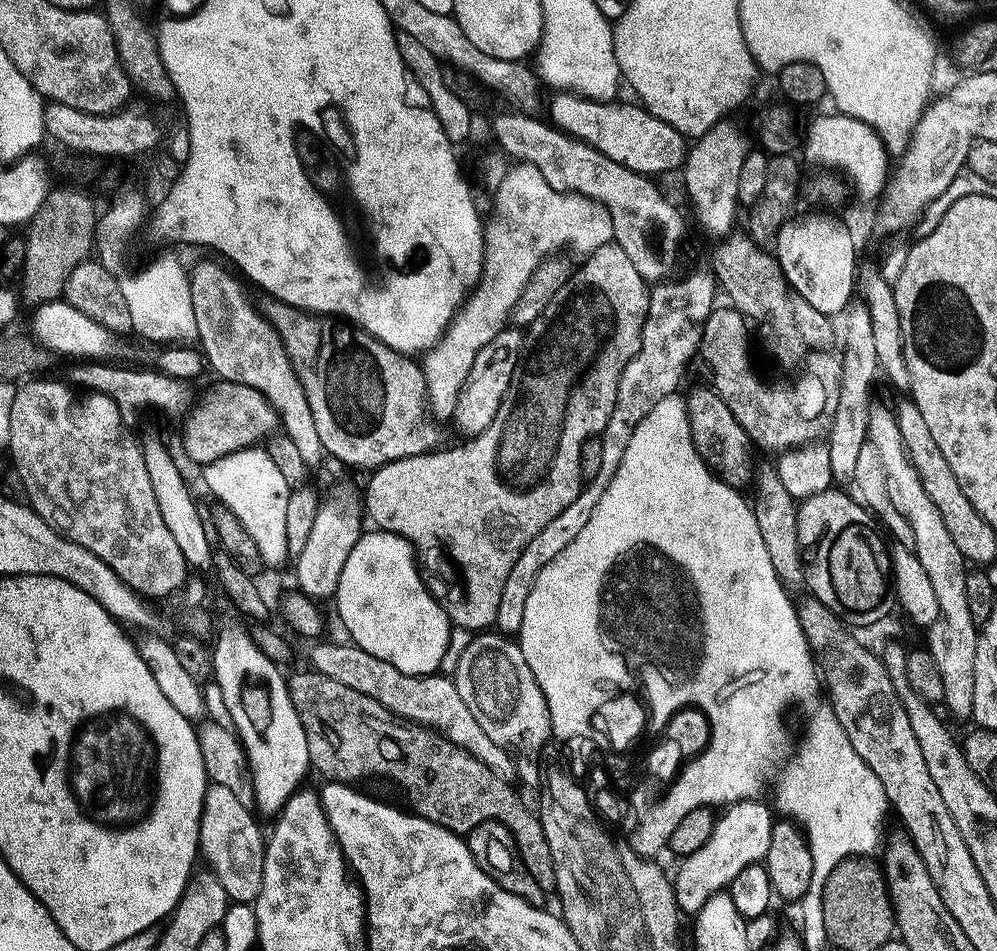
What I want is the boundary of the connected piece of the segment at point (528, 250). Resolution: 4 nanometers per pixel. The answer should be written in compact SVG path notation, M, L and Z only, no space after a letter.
M523 163L514 167L507 171L505 179L495 189L494 222L496 226L489 227L486 232L486 264L489 278L490 276L492 278L490 282L485 281L475 289L465 308L445 333L444 339L434 351L427 355L428 363L424 362L422 366L423 375L428 382L431 409L437 417L442 416L446 420L453 417L453 407L446 406L446 402L451 403L460 396L479 352L507 329L509 325L507 319L511 316L512 310L519 307L524 291L545 261L543 258L564 248L572 248L580 258L587 258L598 251L603 251L615 241L612 215L602 204L585 200L583 197L556 192L545 181L542 172L532 164Z

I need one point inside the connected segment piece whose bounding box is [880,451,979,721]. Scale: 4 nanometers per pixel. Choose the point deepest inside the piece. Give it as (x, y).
(952, 639)

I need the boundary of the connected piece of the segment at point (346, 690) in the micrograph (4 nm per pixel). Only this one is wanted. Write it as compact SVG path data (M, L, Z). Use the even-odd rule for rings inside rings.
M315 670L307 671L308 672L298 673L294 678L292 676L291 679L288 680L288 688L290 698L293 699L294 707L298 712L298 717L302 720L302 727L306 732L307 745L309 746L309 756L312 759L311 767L315 769L316 772L317 770L320 771L322 775L328 776L324 778L332 782L356 782L352 780L360 780L363 776L370 775L371 772L380 772L388 764L389 774L392 775L398 783L405 784L408 788L413 788L413 790L424 799L424 809L422 809L423 815L427 817L427 819L436 821L436 823L442 825L442 827L449 828L451 832L457 834L470 834L478 826L482 826L483 824L495 822L504 825L514 841L515 851L518 853L521 865L525 873L529 876L529 879L532 879L546 896L552 896L557 893L557 868L554 866L554 856L551 853L550 842L546 840L546 834L540 825L540 817L533 809L531 812L531 810L520 801L519 794L512 789L513 785L509 783L509 781L498 778L498 774L494 774L494 770L490 770L490 766L486 766L478 758L467 752L465 748L458 747L457 744L450 742L445 736L440 735L440 733L433 732L427 728L421 728L413 723L405 722L393 716L390 710L386 710L374 698L366 694L360 694L358 690L354 690L350 686L344 686L342 682L338 682L334 678L324 676Z

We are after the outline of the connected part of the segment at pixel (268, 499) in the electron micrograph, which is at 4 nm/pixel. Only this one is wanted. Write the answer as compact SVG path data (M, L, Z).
M260 450L234 452L207 465L203 472L209 490L220 499L219 503L223 507L236 515L246 530L250 530L250 536L254 542L258 542L258 550L280 548L280 544L288 544L288 540L280 540L280 532L287 532L290 485L282 474L277 457L263 456Z

